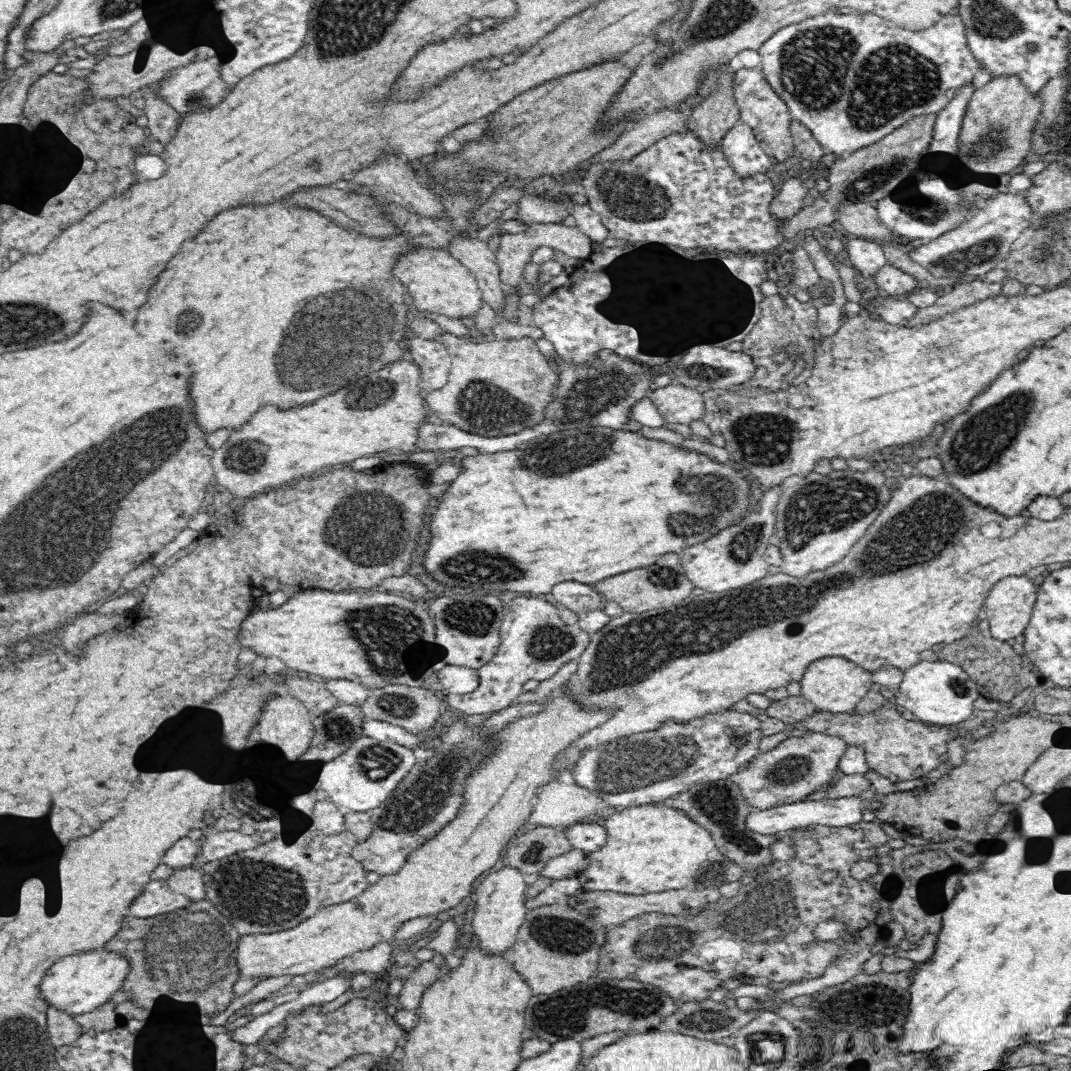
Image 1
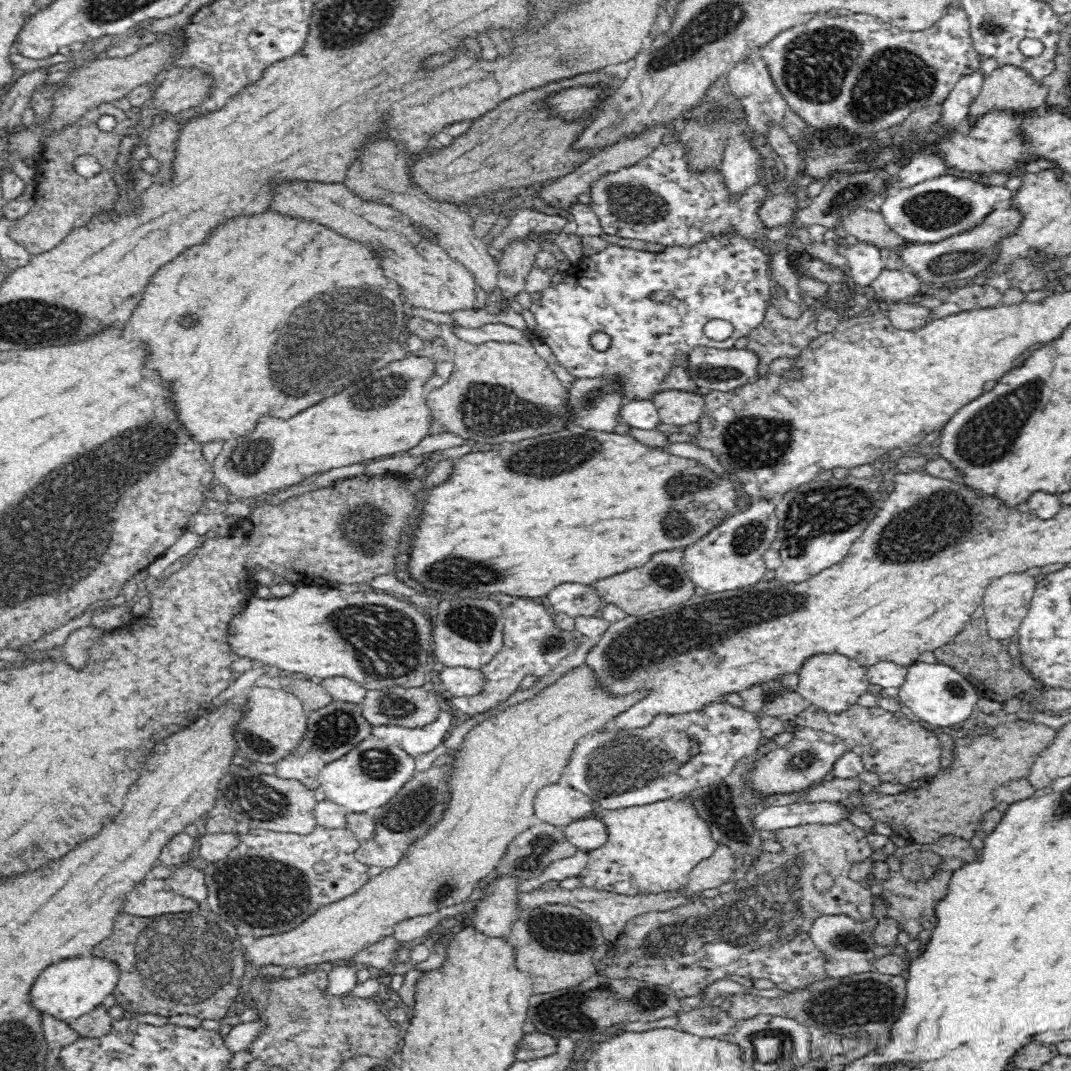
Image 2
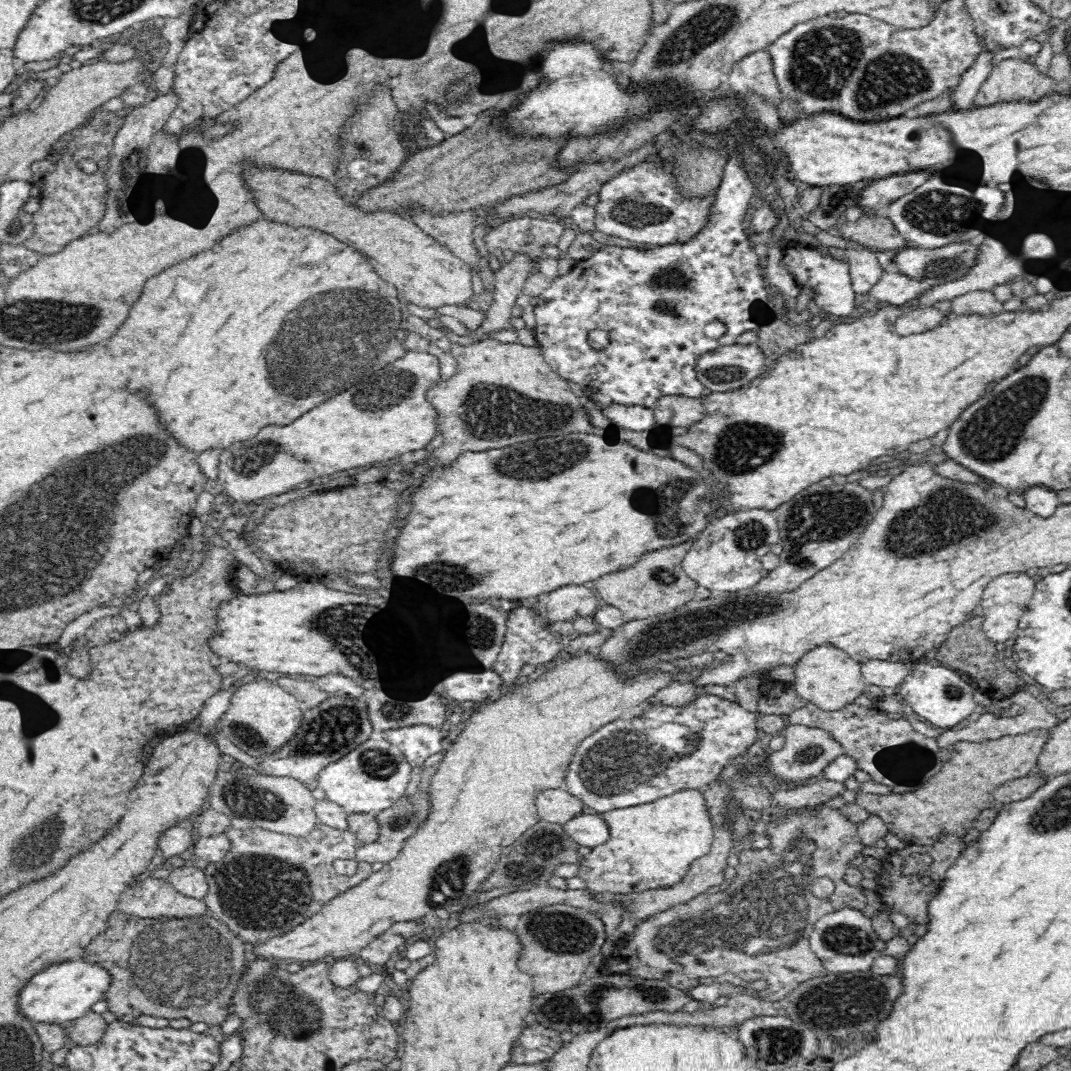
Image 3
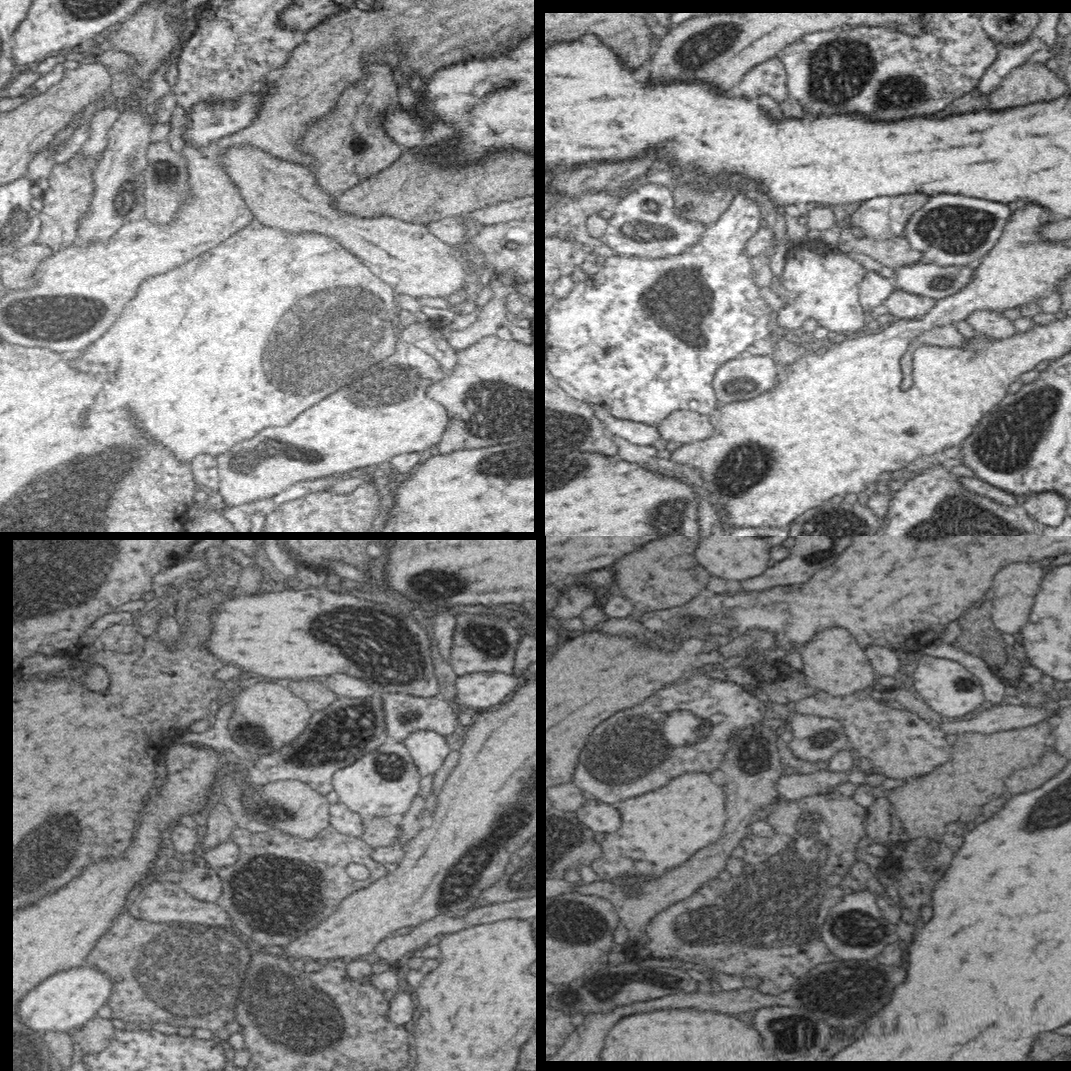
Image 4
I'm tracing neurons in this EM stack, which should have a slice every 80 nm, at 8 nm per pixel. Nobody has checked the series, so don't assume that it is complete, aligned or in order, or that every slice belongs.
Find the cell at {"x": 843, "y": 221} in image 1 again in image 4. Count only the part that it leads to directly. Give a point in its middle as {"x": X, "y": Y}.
{"x": 895, "y": 252}

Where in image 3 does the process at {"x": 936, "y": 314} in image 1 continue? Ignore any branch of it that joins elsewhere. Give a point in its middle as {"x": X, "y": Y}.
{"x": 975, "y": 302}

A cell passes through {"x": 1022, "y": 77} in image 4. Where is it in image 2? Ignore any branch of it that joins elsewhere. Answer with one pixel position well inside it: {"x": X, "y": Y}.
{"x": 1008, "y": 89}

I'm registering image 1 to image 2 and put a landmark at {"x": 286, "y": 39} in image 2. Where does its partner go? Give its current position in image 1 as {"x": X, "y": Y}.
{"x": 286, "y": 39}

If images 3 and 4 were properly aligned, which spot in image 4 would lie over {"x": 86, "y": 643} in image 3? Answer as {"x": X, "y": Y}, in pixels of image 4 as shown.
{"x": 98, "y": 647}

